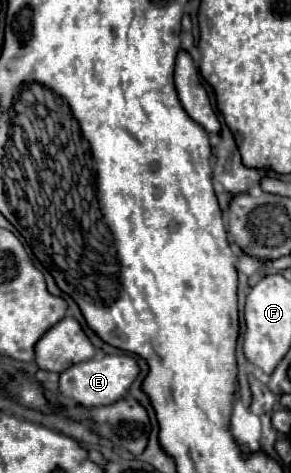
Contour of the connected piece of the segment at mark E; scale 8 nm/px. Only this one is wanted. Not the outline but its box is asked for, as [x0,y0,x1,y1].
[60,355,138,407]

